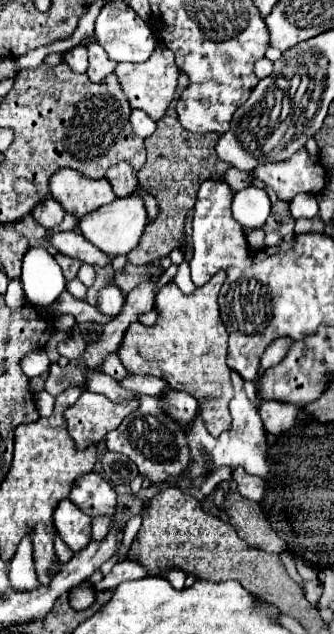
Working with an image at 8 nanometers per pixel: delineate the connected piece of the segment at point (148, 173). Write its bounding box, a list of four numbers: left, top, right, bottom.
[127,73,231,267]

